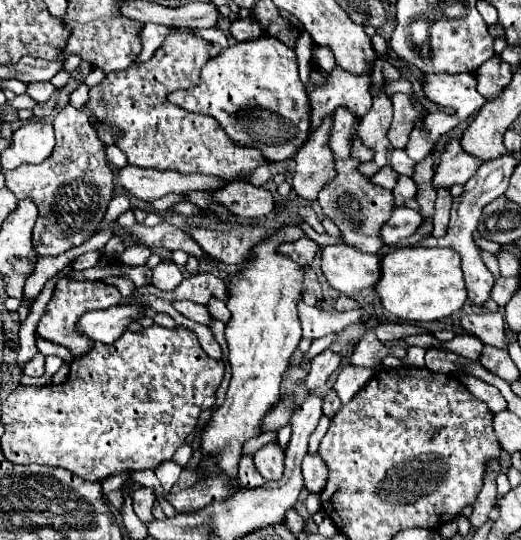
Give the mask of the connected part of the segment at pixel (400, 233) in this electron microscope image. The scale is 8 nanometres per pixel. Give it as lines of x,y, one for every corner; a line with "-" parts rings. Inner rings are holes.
397,207
393,211
391,219
381,229
381,237
385,239
385,245
391,245
391,243
411,237
417,231
417,227
421,225
421,221
423,219
417,211
407,209
407,207

